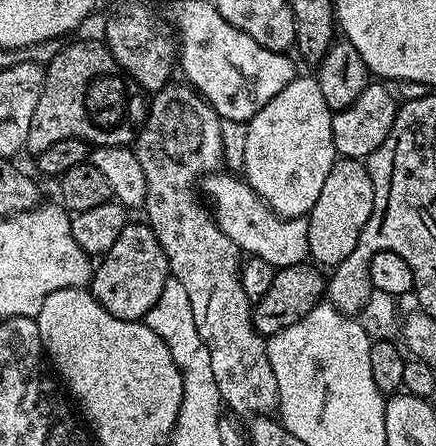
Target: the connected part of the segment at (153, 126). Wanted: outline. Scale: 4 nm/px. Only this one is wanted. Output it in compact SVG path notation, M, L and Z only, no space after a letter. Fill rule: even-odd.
M168 83L151 96L151 104L149 100L133 141L133 151L137 154L141 170L145 170L147 179L145 220L151 229L151 235L157 238L165 254L170 275L181 282L181 286L185 286L185 294L189 294L193 322L197 322L197 334L207 343L209 358L213 364L213 378L217 378L217 390L221 390L224 405L235 412L267 414L279 402L277 378L273 378L273 370L267 361L264 337L255 331L252 301L248 300L243 283L239 280L241 253L237 245L220 230L212 213L199 205L199 200L191 189L198 182L199 176L207 176L219 167L224 167L221 122L207 103L196 99L190 87L179 84Z

